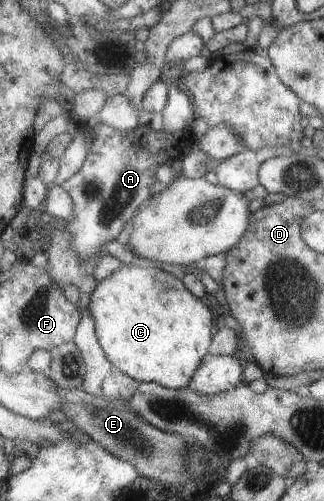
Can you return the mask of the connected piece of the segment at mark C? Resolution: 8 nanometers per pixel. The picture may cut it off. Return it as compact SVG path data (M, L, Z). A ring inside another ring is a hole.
M124 262L116 273L98 282L88 308L107 358L137 383L154 382L176 390L188 388L204 357L210 353L214 337L212 311L184 285L182 277L176 278L159 267L141 267Z

